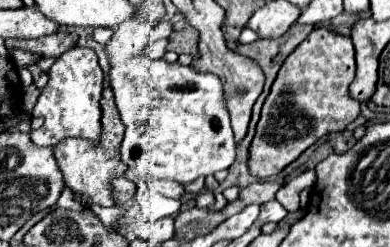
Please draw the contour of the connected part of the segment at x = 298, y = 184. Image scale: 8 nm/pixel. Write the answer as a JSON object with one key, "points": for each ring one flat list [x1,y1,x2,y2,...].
{"points":[[306,170,304,174,292,178,286,186,282,186,282,188,278,190,278,194,276,194,276,200,278,200,280,204,284,204,284,208,286,208,288,212,294,212,294,210,300,208,300,198,298,198,298,194,300,194,304,188,310,188,314,182,316,182,316,172,314,172,314,170]]}

